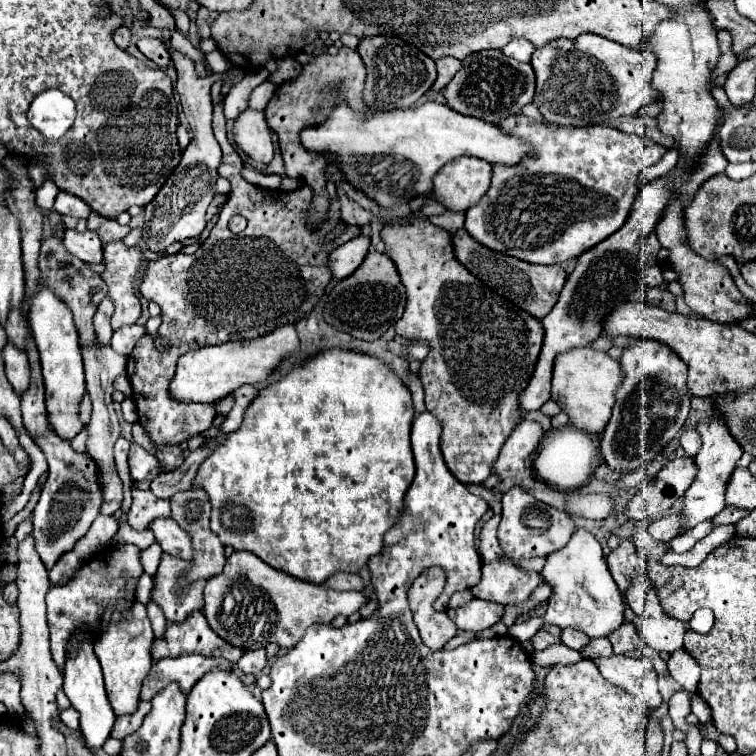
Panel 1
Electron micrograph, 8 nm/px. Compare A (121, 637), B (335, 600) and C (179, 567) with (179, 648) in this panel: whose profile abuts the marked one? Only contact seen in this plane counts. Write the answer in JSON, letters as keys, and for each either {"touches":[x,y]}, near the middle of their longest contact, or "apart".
{"A":{"touches":[150,650]},"B":{"touches":[217,634]},"C":{"touches":[185,619]}}

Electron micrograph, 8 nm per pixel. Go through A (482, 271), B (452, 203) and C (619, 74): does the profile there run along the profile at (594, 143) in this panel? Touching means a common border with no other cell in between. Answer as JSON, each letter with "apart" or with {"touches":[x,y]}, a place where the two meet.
{"A":{"touches":[510,254]},"B":{"touches":[489,185]},"C":{"touches":[572,126]}}

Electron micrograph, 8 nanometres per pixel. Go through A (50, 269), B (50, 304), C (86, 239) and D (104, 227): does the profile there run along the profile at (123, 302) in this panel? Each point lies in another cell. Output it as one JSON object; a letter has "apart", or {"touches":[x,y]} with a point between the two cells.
{"A":{"touches":[104,283]},"B":"apart","C":{"touches":[102,253]},"D":{"touches":[111,241]}}

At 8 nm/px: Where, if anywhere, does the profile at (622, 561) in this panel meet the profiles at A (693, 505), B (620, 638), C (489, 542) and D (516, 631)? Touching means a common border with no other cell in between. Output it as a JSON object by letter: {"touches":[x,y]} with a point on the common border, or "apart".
{"A":"apart","B":"apart","C":"apart","D":{"touches":[613,577]}}

